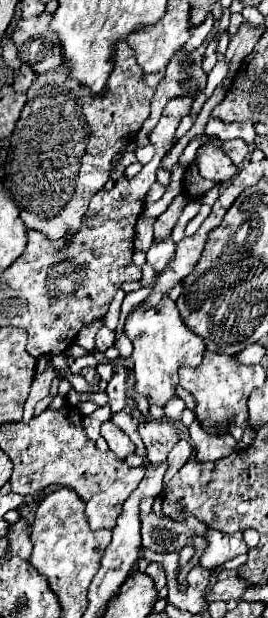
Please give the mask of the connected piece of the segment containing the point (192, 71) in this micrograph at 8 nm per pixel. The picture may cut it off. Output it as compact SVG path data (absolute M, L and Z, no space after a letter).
M216 26L216 30L212 28L212 32L206 36L206 40L202 42L200 48L196 48L194 52L186 52L184 48L180 48L174 54L174 58L168 62L166 78L160 82L160 86L154 94L154 100L152 100L150 118L144 122L142 130L138 132L138 138L136 138L138 146L144 146L148 142L148 134L158 124L168 100L180 98L180 96L194 98L198 92L202 92L206 88L206 72L202 70L202 58L204 58L206 46L214 40L216 34L218 34L218 26Z

